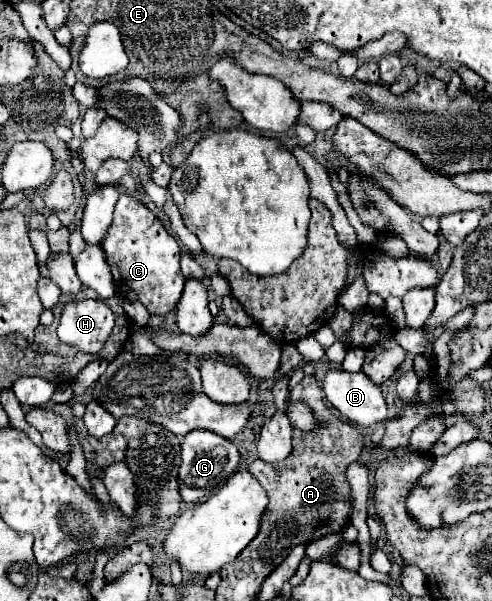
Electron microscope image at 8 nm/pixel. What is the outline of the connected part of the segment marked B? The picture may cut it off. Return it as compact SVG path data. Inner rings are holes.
M328 370L324 378L326 400L350 422L360 428L370 428L384 422L388 406L376 384L364 372L348 374L344 370Z

